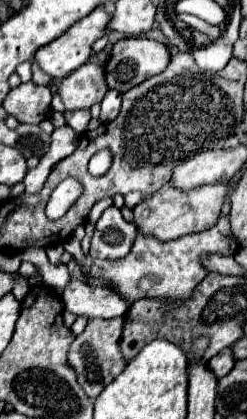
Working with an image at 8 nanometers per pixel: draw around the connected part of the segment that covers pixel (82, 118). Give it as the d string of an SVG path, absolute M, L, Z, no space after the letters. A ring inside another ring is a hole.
M82 109L77 111L65 111L64 117L66 123L78 134L82 135L87 131L87 126L91 120L91 113L89 109Z

